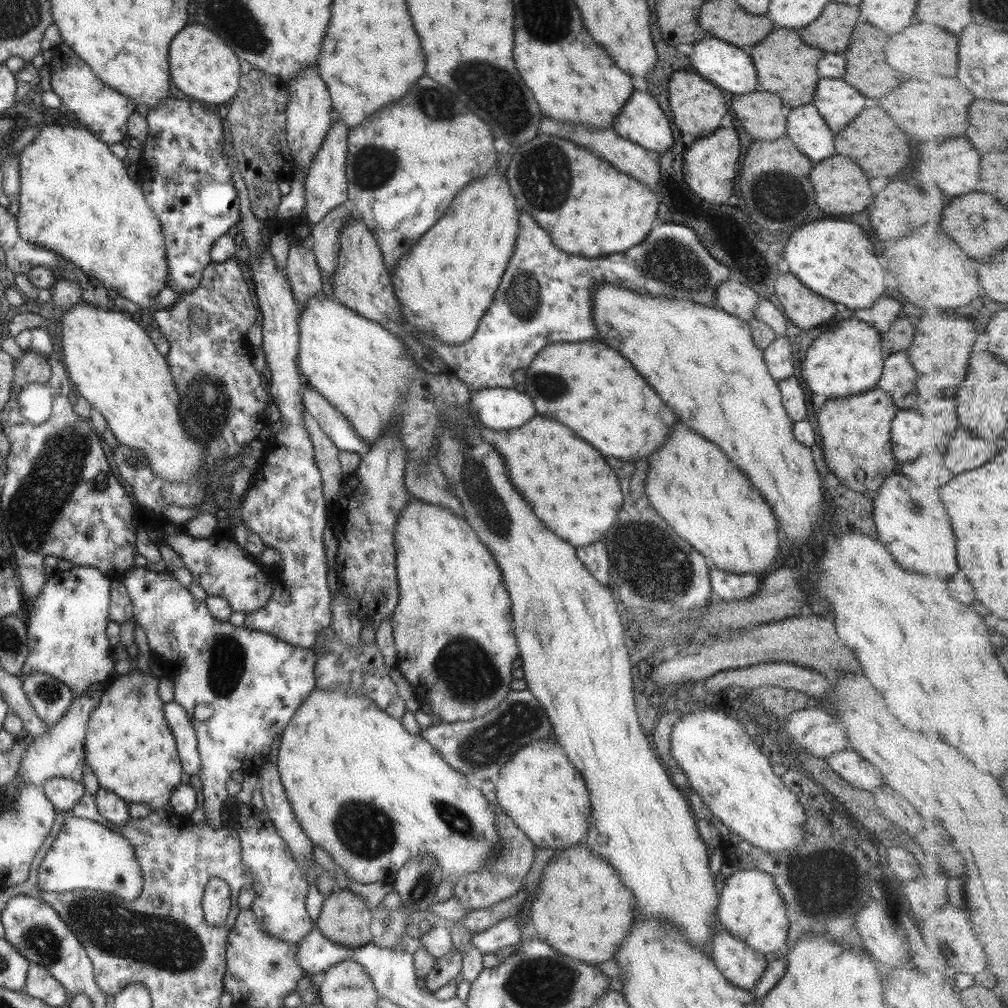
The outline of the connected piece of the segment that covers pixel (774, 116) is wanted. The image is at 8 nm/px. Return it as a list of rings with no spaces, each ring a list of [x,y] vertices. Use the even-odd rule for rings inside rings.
[[[763,90],[739,96],[733,100],[731,110],[737,114],[743,130],[751,141],[775,140],[786,134],[785,114],[779,95]]]

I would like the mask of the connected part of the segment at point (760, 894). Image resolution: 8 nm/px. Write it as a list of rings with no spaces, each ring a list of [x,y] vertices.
[[[733,870],[725,884],[721,884],[715,906],[717,926],[733,938],[741,940],[753,950],[769,957],[773,952],[786,951],[788,920],[786,908],[780,892],[775,887],[773,877],[760,870]]]

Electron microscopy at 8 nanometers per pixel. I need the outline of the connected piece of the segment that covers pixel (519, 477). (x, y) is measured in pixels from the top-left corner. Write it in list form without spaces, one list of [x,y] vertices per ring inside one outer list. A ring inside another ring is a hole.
[[[541,416],[515,430],[497,432],[483,427],[481,436],[503,458],[509,482],[547,530],[574,547],[605,536],[621,508],[621,490],[613,470],[589,444],[568,428]]]

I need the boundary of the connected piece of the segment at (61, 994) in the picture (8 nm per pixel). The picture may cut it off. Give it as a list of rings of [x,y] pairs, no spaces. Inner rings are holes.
[[[29,964],[28,980],[22,990],[24,994],[51,1007],[62,1006],[65,1002],[65,991],[65,988],[41,964]]]

